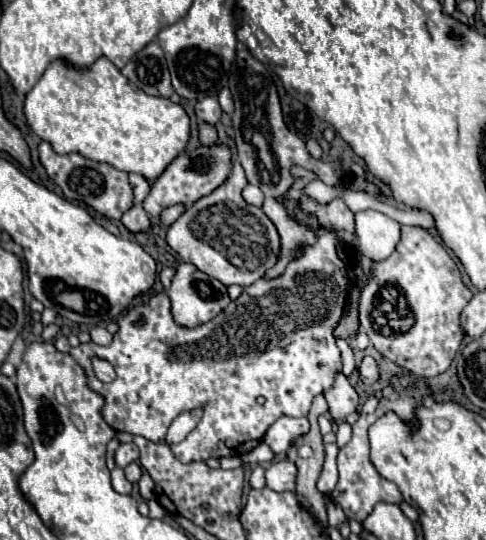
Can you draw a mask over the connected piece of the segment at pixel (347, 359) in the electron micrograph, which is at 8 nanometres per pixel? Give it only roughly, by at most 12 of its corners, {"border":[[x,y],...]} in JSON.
{"border":[[337,339],[343,355],[343,375],[355,371],[355,357],[349,343]]}

